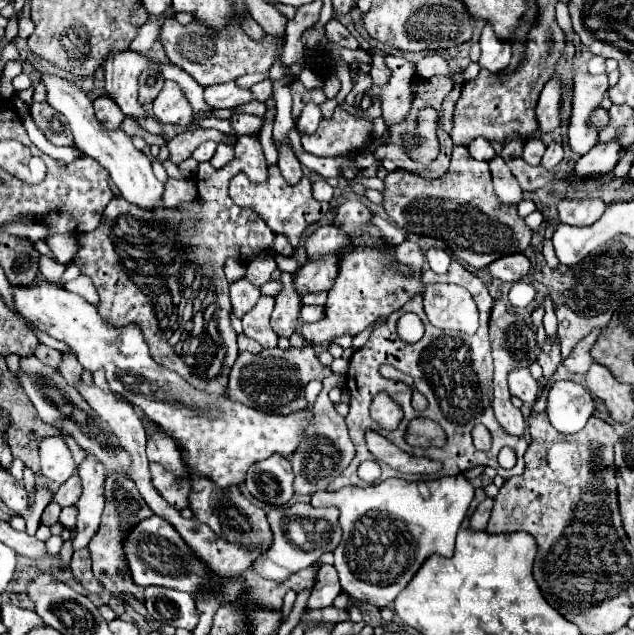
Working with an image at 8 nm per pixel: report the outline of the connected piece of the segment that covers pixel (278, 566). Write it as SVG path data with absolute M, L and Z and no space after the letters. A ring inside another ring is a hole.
M293 504L289 508L273 508L267 514L273 532L273 544L259 558L253 562L257 572L273 582L285 582L291 574L311 566L323 552L333 552L337 542L341 542L341 526L339 526L339 510L333 506L327 508L313 508L311 504ZM299 526L299 528L297 528Z

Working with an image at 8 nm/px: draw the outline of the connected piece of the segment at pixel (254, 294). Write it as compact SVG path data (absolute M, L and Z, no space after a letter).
M239 278L237 282L233 282L233 284L229 286L229 290L231 290L233 310L235 310L235 314L237 314L239 318L245 316L245 314L257 304L257 300L259 300L259 296L261 296L259 288L253 286L247 278Z

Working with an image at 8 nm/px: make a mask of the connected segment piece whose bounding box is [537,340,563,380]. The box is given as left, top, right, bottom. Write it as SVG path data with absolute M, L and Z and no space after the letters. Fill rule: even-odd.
M549 340L545 342L545 346L541 348L541 354L537 356L537 362L541 364L543 368L543 378L545 380L551 380L553 374L557 372L557 366L561 364L561 352L559 352L559 346L557 344L551 344Z

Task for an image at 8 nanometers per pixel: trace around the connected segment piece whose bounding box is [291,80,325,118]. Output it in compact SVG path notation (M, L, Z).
M299 80L291 84L291 94L293 94L293 118L301 114L307 102L315 102L315 104L325 102L325 94L321 90L305 90L305 86Z

